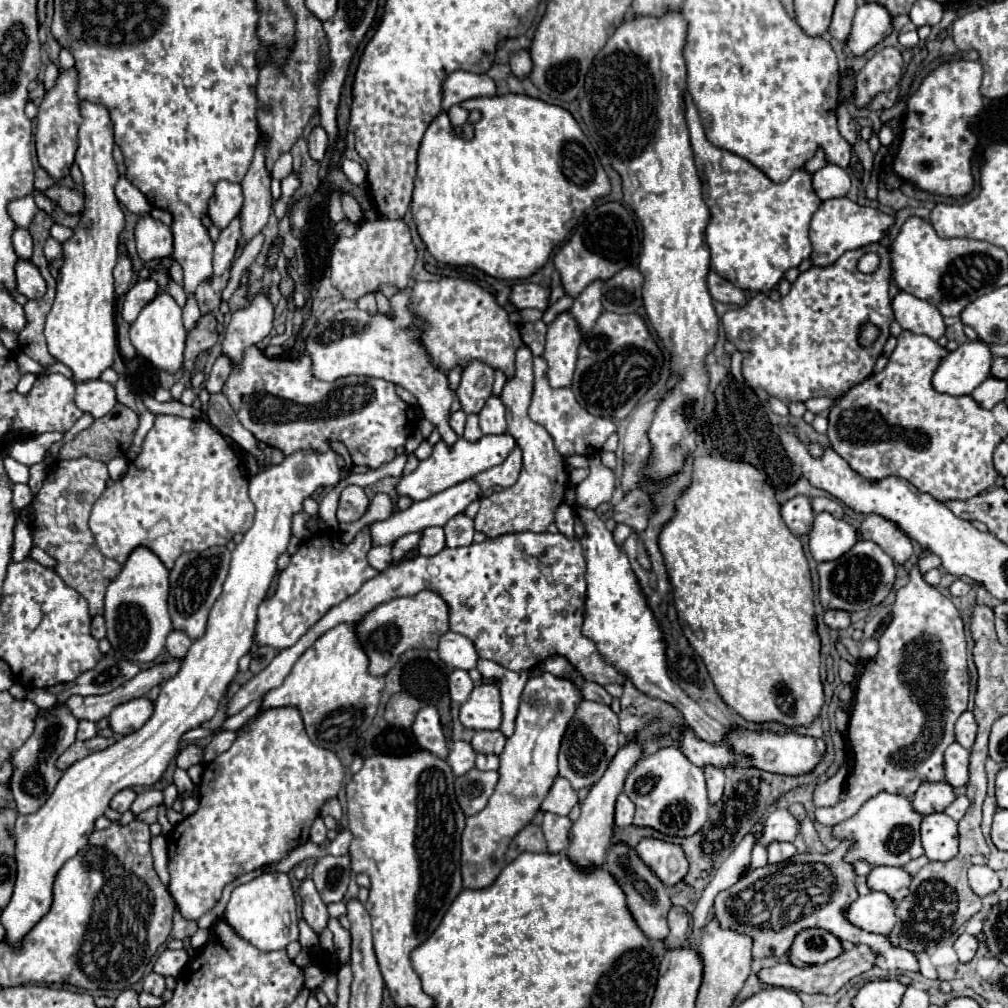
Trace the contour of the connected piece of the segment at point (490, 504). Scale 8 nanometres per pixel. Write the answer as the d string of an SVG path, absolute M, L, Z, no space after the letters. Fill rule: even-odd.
M521 346L517 350L515 374L513 378L507 378L501 392L501 400L507 408L507 426L509 426L507 430L523 452L523 470L513 486L495 492L489 498L481 498L481 508L475 516L475 530L487 534L489 538L523 530L545 532L547 526L553 522L555 508L563 502L563 492L567 488L565 460L563 456L559 456L559 452L555 452L551 436L547 436L547 430L541 424L535 424L527 416L531 392L533 392L533 354L529 346Z

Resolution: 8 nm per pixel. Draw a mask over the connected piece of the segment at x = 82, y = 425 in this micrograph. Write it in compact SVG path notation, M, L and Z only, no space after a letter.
M85 414L85 416L81 416L77 422L75 422L75 426L65 434L65 438L63 438L63 442L67 442L67 440L71 440L75 434L79 434L81 430L85 430L85 428L89 428L91 424L95 422L95 418L91 416L91 414Z

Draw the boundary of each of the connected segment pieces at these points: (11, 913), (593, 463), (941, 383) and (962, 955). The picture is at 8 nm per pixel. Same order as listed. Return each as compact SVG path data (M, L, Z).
M333 450L327 454L295 452L285 456L279 466L267 466L265 472L251 478L249 498L255 504L255 522L233 550L229 576L219 600L211 608L205 634L191 644L179 674L161 686L153 716L143 728L123 736L113 746L77 760L63 772L55 792L43 808L31 816L17 816L13 828L17 880L9 904L1 910L1 924L7 930L5 942L13 950L21 950L29 930L49 912L55 874L71 856L87 846L93 824L103 816L113 794L123 788L155 784L175 758L181 734L207 722L215 714L223 692L237 674L239 658L251 648L257 606L265 598L277 572L277 556L287 550L291 516L303 510L303 498L311 496L319 486L335 486L341 480L335 456Z
M593 454L589 458L589 468L591 474L575 488L577 504L587 508L597 508L599 504L611 500L615 488L615 472L601 462L599 454Z
M981 340L965 342L943 358L933 376L933 388L951 396L971 394L991 372L993 354Z
M961 934L955 940L953 948L955 948L961 962L969 962L969 960L973 960L973 956L975 956L975 952L979 948L979 940L975 936L971 936L971 934Z

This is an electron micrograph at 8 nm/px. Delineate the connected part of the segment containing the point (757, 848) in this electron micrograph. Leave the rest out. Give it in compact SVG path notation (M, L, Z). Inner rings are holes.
M755 844L751 854L751 868L759 868L759 866L767 866L767 848L763 848L761 844Z

